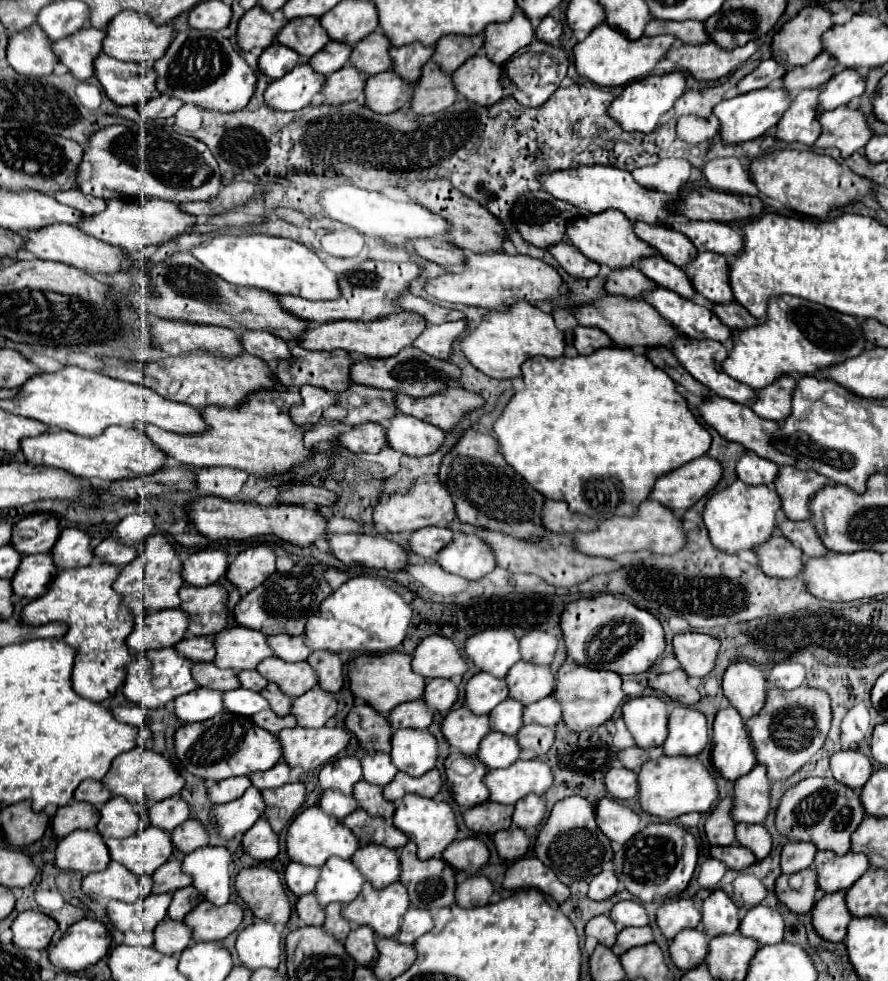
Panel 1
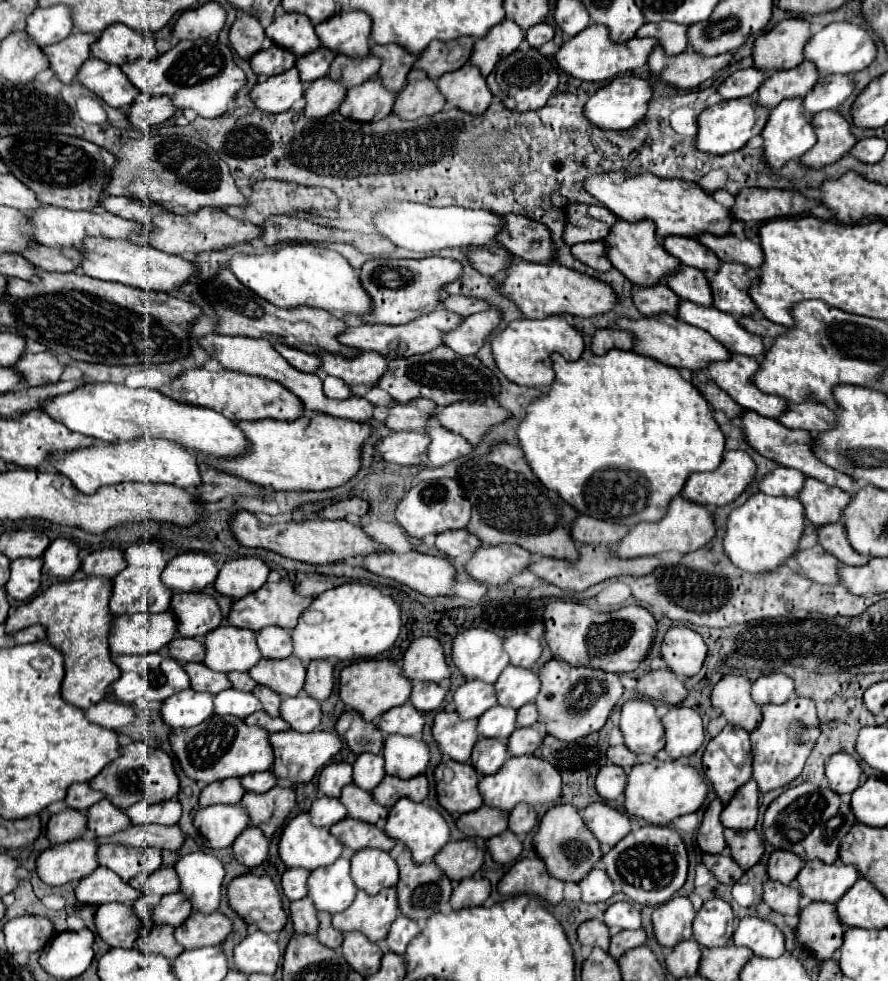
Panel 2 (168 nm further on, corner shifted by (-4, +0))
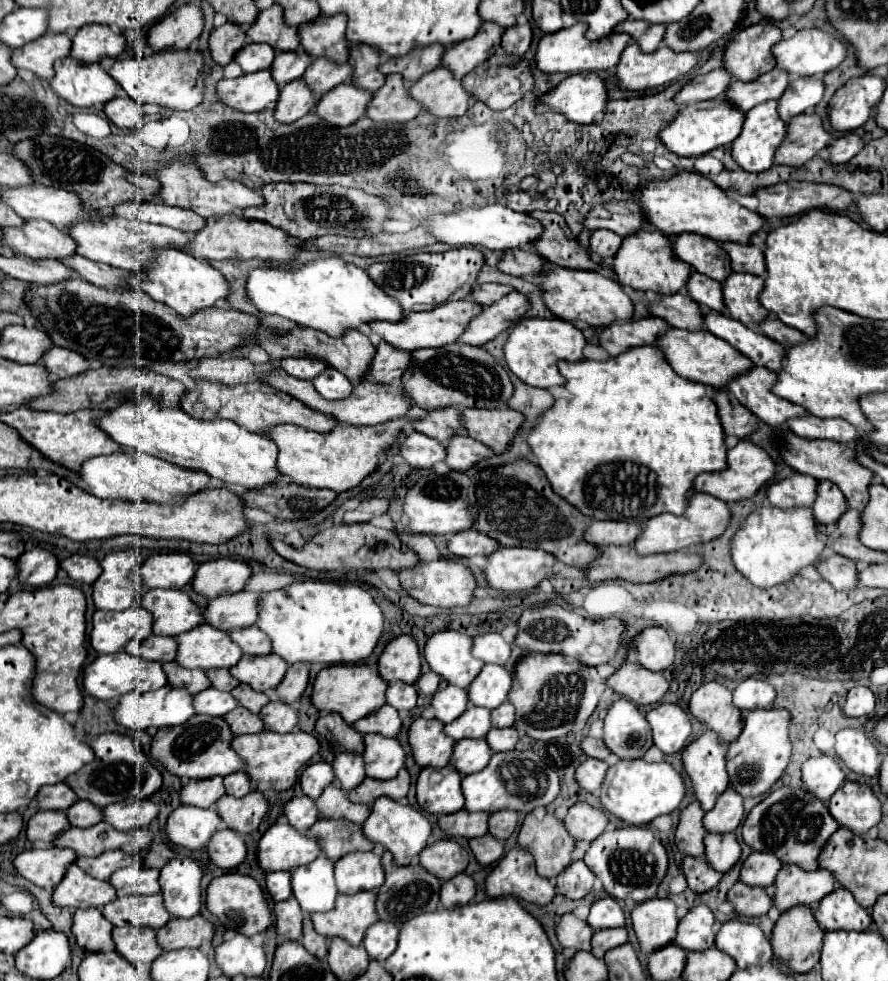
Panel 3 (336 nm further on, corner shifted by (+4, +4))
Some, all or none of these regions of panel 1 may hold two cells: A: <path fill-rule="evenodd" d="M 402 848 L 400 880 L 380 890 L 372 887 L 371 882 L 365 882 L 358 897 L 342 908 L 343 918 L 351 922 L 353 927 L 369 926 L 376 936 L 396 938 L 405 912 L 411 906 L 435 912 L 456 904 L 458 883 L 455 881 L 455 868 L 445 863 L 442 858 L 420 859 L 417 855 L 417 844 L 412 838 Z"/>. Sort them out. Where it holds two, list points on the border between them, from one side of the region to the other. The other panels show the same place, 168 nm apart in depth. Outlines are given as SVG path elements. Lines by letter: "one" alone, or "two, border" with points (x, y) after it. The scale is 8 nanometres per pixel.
A: two, border (400, 879), (400, 882), (408, 892), (408, 898), (412, 905)

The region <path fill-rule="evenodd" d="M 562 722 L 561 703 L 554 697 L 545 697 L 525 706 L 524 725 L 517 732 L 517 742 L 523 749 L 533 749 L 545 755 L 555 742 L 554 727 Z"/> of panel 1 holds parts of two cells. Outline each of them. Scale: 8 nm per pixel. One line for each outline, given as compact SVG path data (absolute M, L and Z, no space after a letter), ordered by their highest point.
M552 696L525 706L524 724L537 724L554 728L560 722L562 722L561 703Z
M524 724L517 732L517 742L523 749L533 749L537 755L545 755L555 742L556 733L552 727Z

